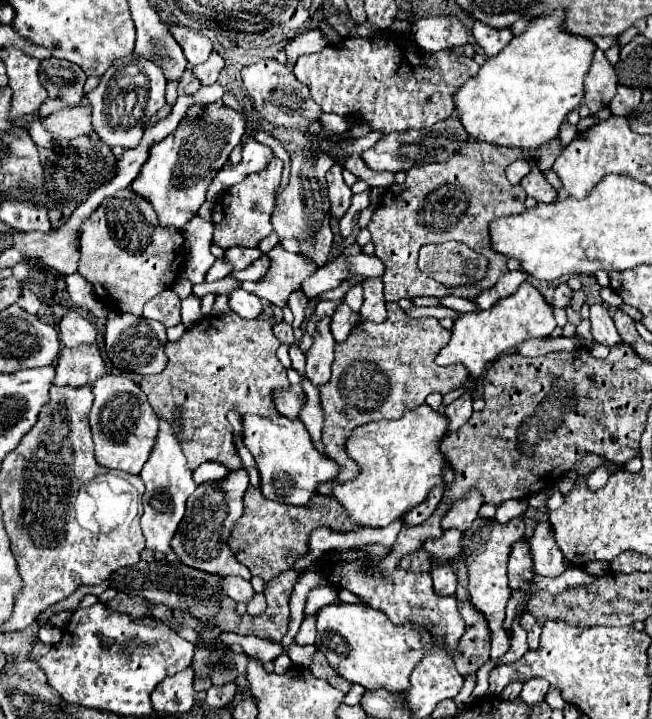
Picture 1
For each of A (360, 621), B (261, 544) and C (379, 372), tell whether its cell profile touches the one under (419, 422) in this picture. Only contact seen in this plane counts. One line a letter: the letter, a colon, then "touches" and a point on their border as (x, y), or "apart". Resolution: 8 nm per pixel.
A: apart
B: touches (343, 509)
C: touches (362, 425)

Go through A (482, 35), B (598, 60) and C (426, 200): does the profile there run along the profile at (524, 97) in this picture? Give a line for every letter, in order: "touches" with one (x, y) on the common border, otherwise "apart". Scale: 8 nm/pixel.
A: touches (502, 48)
B: touches (586, 74)
C: touches (499, 146)

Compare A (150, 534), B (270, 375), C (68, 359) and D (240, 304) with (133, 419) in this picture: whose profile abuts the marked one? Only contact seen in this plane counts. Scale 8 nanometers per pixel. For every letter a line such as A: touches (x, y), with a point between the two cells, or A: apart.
A: touches (152, 446)
B: touches (148, 401)
C: touches (99, 378)
D: apart

